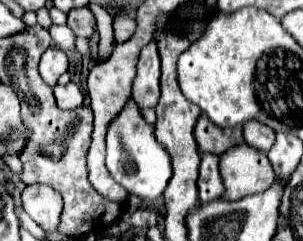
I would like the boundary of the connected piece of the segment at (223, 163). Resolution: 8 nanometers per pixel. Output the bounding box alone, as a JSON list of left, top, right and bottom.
[220,145,276,201]

